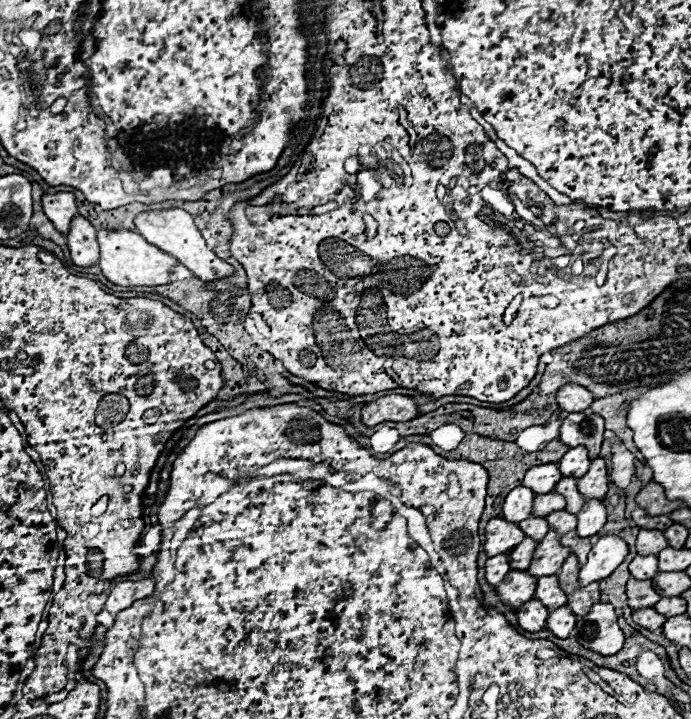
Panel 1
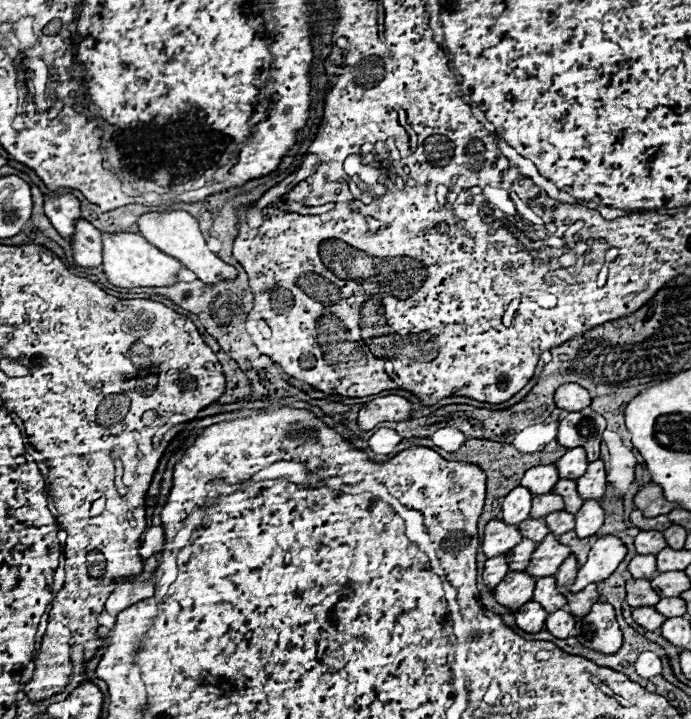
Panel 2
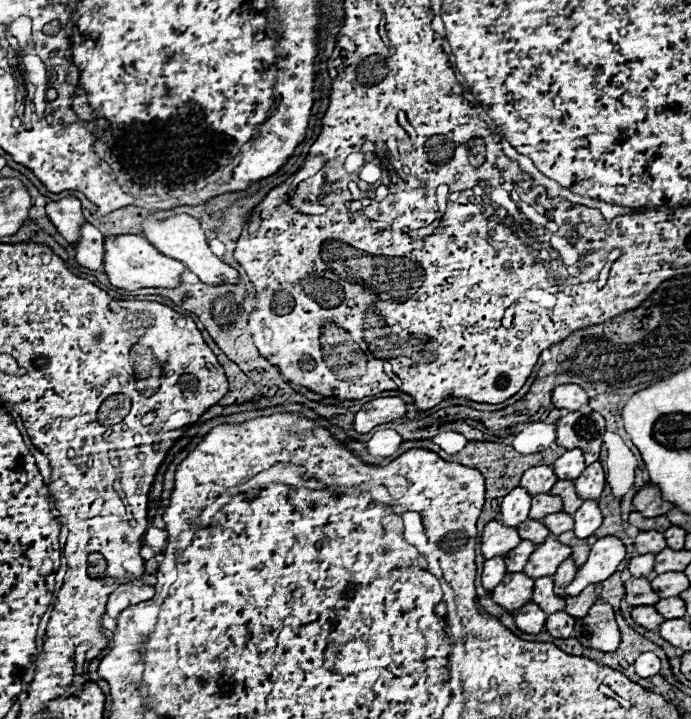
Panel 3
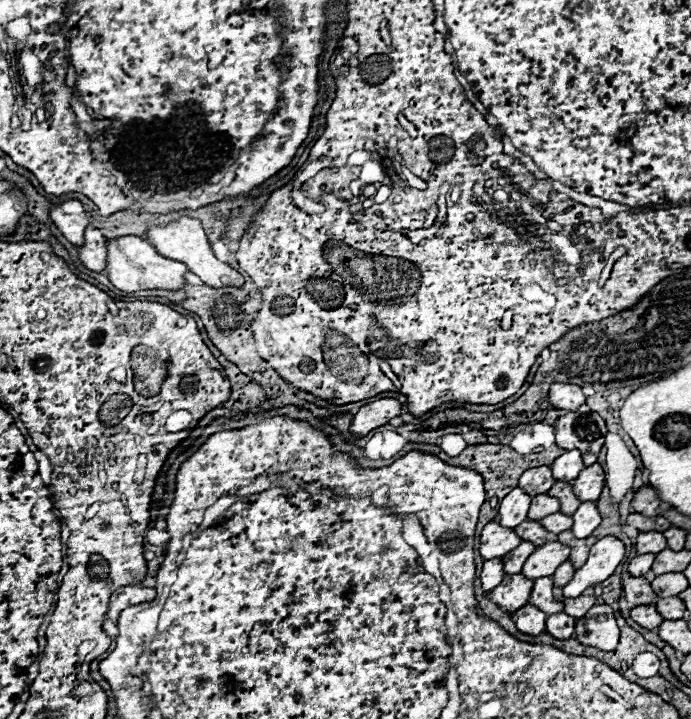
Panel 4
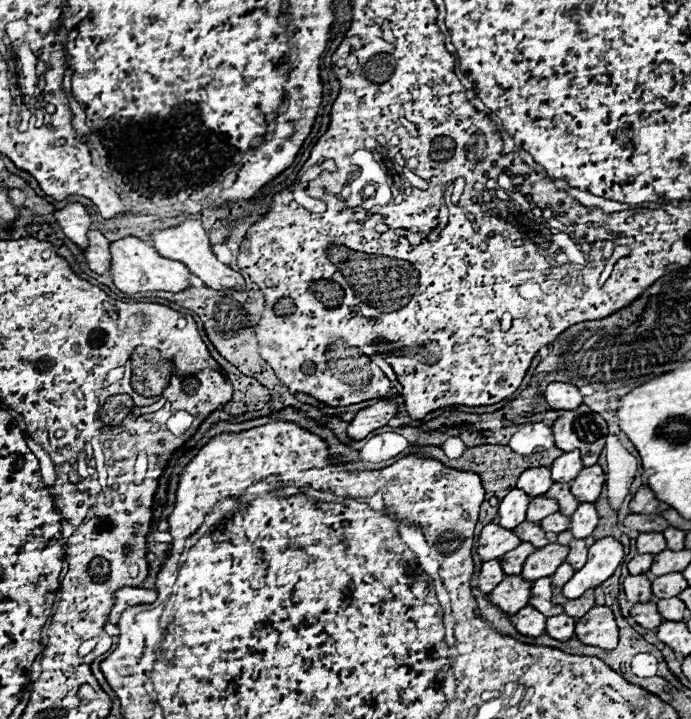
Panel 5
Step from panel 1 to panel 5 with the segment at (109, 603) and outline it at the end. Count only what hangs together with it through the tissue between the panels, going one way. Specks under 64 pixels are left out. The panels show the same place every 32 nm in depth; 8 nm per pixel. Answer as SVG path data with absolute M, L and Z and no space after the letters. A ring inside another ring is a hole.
M124 586L120 590L116 590L114 594L114 606L110 610L110 622L118 624L120 614L128 608L128 606L138 606L138 604L150 604L156 600L156 590L150 588L142 588L142 586Z

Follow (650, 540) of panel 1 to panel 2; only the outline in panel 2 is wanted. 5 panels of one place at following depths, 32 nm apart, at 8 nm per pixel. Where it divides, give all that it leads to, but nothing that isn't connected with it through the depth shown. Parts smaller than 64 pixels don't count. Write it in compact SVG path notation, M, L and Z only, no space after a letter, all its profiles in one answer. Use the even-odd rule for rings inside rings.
M640 530L640 534L636 536L638 554L658 554L666 546L668 544L666 544L662 532L658 532L658 530Z

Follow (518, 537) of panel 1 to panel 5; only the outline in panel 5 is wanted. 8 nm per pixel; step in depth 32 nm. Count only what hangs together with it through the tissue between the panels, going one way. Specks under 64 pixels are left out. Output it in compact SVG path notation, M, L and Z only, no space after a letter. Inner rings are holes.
M486 524L480 538L478 538L478 554L484 562L502 558L508 550L514 550L520 544L520 538L512 534L512 530L506 530L496 524Z

